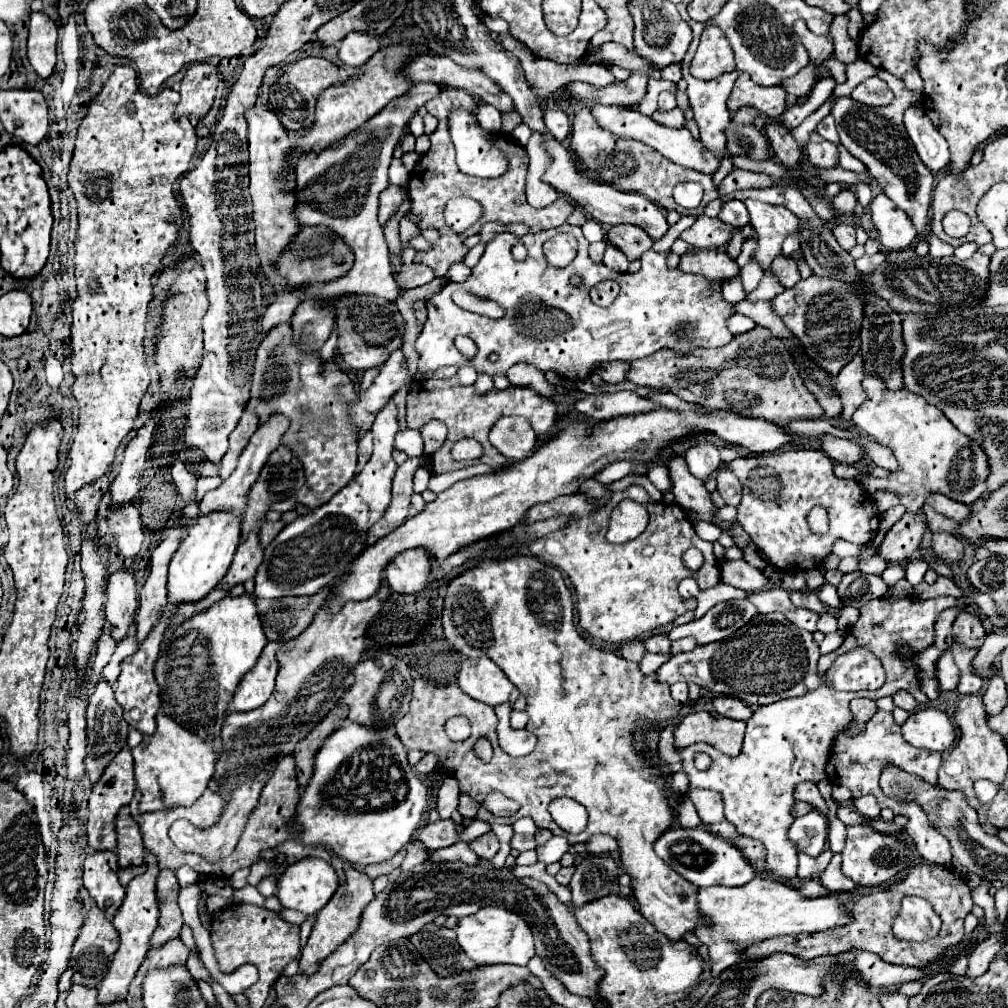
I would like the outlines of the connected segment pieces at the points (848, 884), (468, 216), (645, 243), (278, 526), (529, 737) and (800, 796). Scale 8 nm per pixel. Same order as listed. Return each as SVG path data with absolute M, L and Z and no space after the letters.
M836 853L834 857L832 857L832 861L830 861L830 865L824 869L824 873L820 875L820 881L822 881L822 885L828 889L828 891L832 891L832 893L844 893L846 889L848 891L852 891L852 889L858 889L858 885L852 881L852 879L848 879L844 873L842 873L842 857L840 857L840 853Z
M458 197L458 199L448 201L444 215L446 215L446 223L456 233L464 233L472 223L476 223L476 219L480 219L482 207L480 207L480 203L468 199L468 197Z
M614 225L608 229L606 237L608 245L620 249L628 257L628 261L640 259L642 253L652 247L650 235L638 225Z
M281 520L276 522L264 522L262 531L260 531L260 541L262 541L262 545L264 545L264 547L270 545L270 541L282 531L285 525L286 524Z
M502 703L498 707L494 707L496 715L498 715L498 727L496 727L496 735L498 735L498 743L500 747L512 755L512 757L524 757L528 753L534 751L534 745L537 743L537 737L526 729L515 730L510 727L510 703Z
M802 781L802 783L798 783L798 785L794 787L794 799L796 799L796 801L808 801L808 803L810 803L814 809L818 809L818 811L828 811L826 801L822 799L816 783L812 783L812 781Z

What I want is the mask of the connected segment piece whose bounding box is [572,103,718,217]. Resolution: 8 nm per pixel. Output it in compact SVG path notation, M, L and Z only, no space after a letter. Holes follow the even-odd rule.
M574 105L574 129L572 129L572 149L574 153L578 155L582 167L596 179L602 179L604 183L610 183L614 185L616 189L622 189L622 191L628 191L628 193L640 193L644 197L648 197L652 203L656 203L658 207L666 209L666 211L678 211L680 215L702 215L704 207L718 199L718 193L716 193L716 187L712 185L712 179L710 175L702 175L702 173L696 173L692 169L684 169L676 163L670 163L666 157L662 157L656 149L640 143L640 141L634 141L634 139L622 139L622 137L616 137L608 131L604 131L596 119L590 115L590 107L588 105ZM684 181L700 181L704 187L706 187L706 193L704 193L704 199L702 203L696 207L696 209L682 209L680 205L676 205L676 201L672 199L672 189L674 185L678 183L684 183Z

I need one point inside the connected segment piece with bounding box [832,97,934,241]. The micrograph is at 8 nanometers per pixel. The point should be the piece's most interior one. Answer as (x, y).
(876, 135)

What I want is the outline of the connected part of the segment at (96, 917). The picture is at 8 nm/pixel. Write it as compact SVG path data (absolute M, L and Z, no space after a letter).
M92 905L86 913L86 921L80 929L80 935L72 947L72 955L70 955L70 967L74 971L74 977L72 981L78 983L78 985L88 985L88 987L98 987L100 981L104 979L110 963L112 963L112 957L118 949L118 931L114 929L114 925L106 919L106 915L96 907Z

